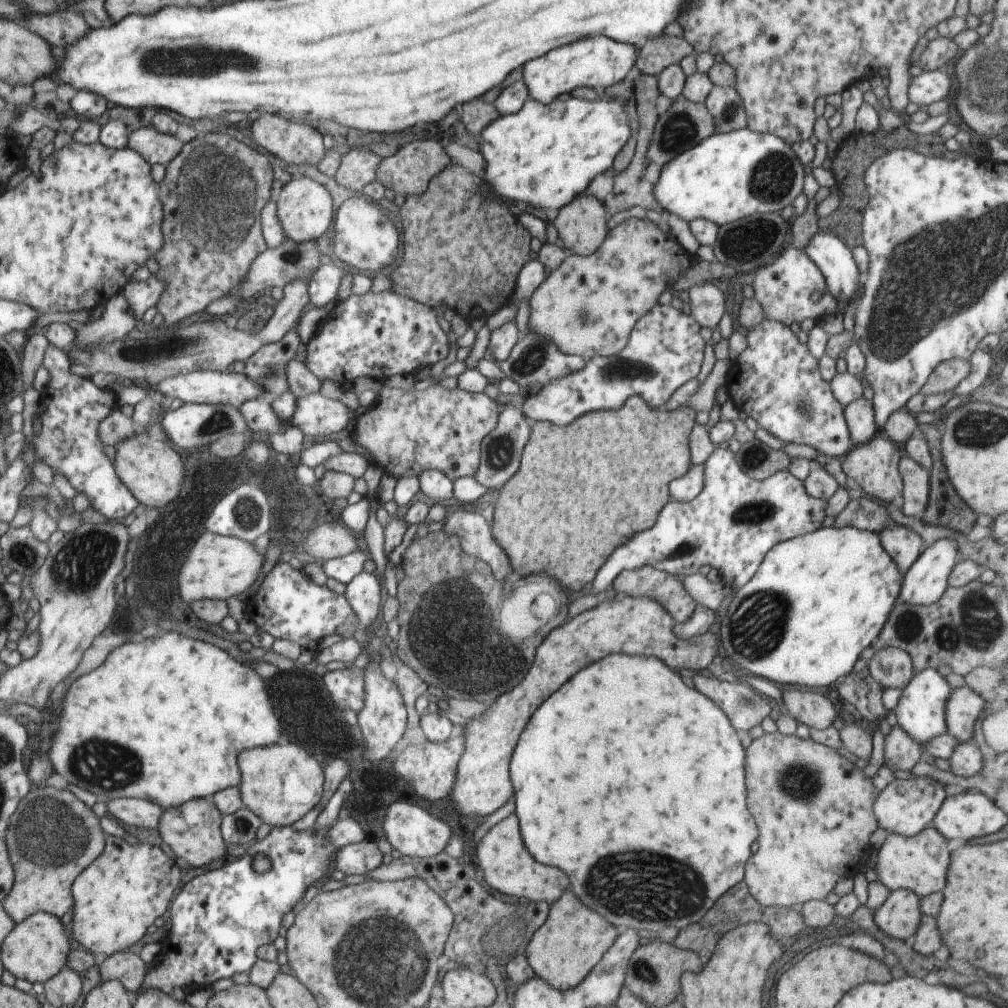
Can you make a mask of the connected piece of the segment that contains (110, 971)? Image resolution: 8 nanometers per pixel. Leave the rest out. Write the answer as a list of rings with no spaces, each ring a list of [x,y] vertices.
[[[128,950],[109,955],[100,966],[101,980],[120,981],[130,992],[140,992],[145,982],[145,962],[138,953]]]

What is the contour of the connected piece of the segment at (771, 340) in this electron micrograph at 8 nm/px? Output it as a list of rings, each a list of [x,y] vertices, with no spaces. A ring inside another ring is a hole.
[[[766,318],[744,334],[746,348],[732,360],[724,383],[730,400],[754,418],[759,428],[764,428],[780,442],[807,444],[815,448],[820,455],[840,460],[854,446],[845,421],[844,407],[834,398],[830,383],[822,378],[819,360],[810,354],[807,343],[800,343],[788,325]]]

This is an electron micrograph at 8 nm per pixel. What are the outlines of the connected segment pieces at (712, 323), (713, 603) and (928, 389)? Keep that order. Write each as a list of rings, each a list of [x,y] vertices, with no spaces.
[[[706,282],[689,291],[691,315],[700,327],[714,329],[725,312],[724,293],[717,282]]]
[[[701,573],[686,575],[683,577],[683,583],[688,594],[698,605],[708,607],[715,613],[717,612],[717,608],[720,608],[720,604],[724,602],[724,599],[728,598],[731,592],[734,591],[724,582],[710,582]]]
[[[952,359],[938,364],[921,388],[925,395],[935,395],[955,389],[970,372],[968,360]]]

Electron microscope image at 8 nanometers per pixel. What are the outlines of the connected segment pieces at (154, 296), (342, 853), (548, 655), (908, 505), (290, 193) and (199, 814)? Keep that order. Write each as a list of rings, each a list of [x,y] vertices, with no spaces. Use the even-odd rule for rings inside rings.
[[[150,275],[146,281],[130,281],[126,290],[122,293],[131,311],[139,320],[148,308],[157,306],[162,293],[167,290],[167,282],[158,278],[156,275]]]
[[[368,839],[342,847],[335,856],[337,870],[342,870],[347,875],[372,872],[383,864],[382,859],[383,854],[376,843]]]
[[[630,595],[619,596],[620,600],[608,600],[583,613],[570,618],[561,627],[549,631],[549,635],[537,648],[535,659],[526,673],[524,680],[510,692],[500,695],[489,705],[487,711],[480,719],[467,719],[456,712],[448,712],[447,718],[452,723],[465,726],[465,751],[459,758],[457,779],[452,789],[452,800],[456,802],[458,810],[462,814],[476,814],[476,816],[490,816],[498,808],[514,796],[514,787],[510,776],[510,761],[516,748],[519,736],[528,724],[530,717],[538,710],[538,707],[554,694],[567,680],[570,680],[577,672],[592,664],[594,660],[600,660],[602,656],[610,652],[628,652],[628,654],[644,654],[658,657],[670,668],[691,668],[699,672],[711,668],[712,660],[716,658],[719,641],[717,635],[711,631],[693,636],[690,640],[679,639],[673,631],[675,620],[671,614],[658,601],[648,597],[633,597]]]
[[[908,457],[900,459],[899,473],[903,480],[904,497],[901,511],[909,517],[921,517],[929,503],[930,471]]]
[[[297,174],[294,179],[280,188],[277,215],[285,235],[295,243],[322,240],[334,218],[332,198],[324,186],[309,177]]]
[[[192,799],[180,807],[165,809],[158,830],[162,840],[185,865],[198,868],[214,860],[220,860],[226,854],[223,834],[220,834],[220,818],[222,816],[218,812],[218,807],[211,799]]]

